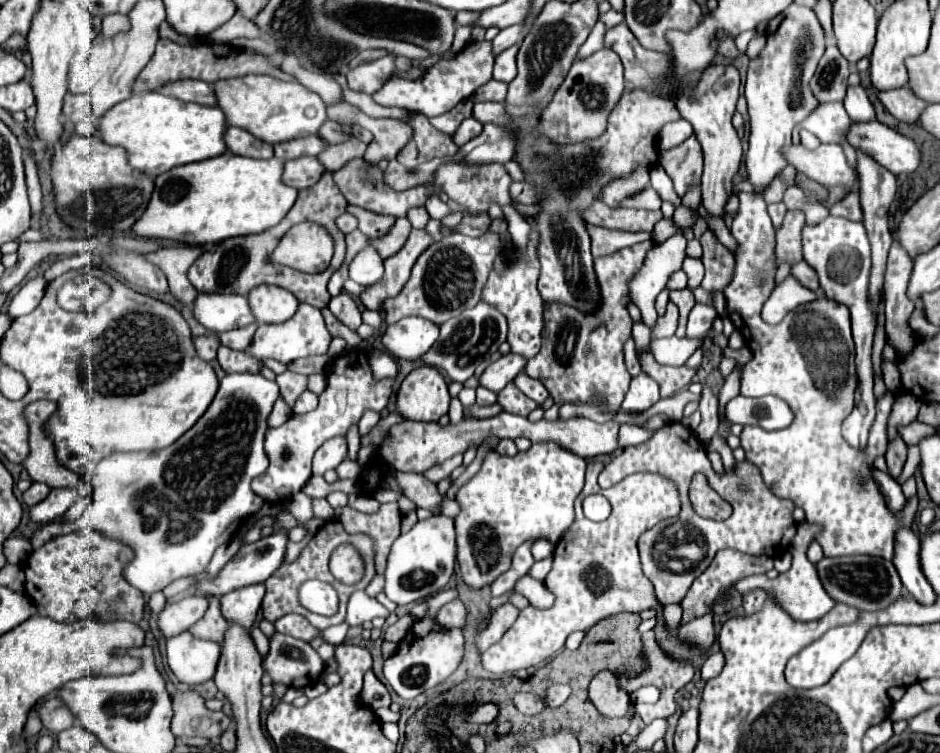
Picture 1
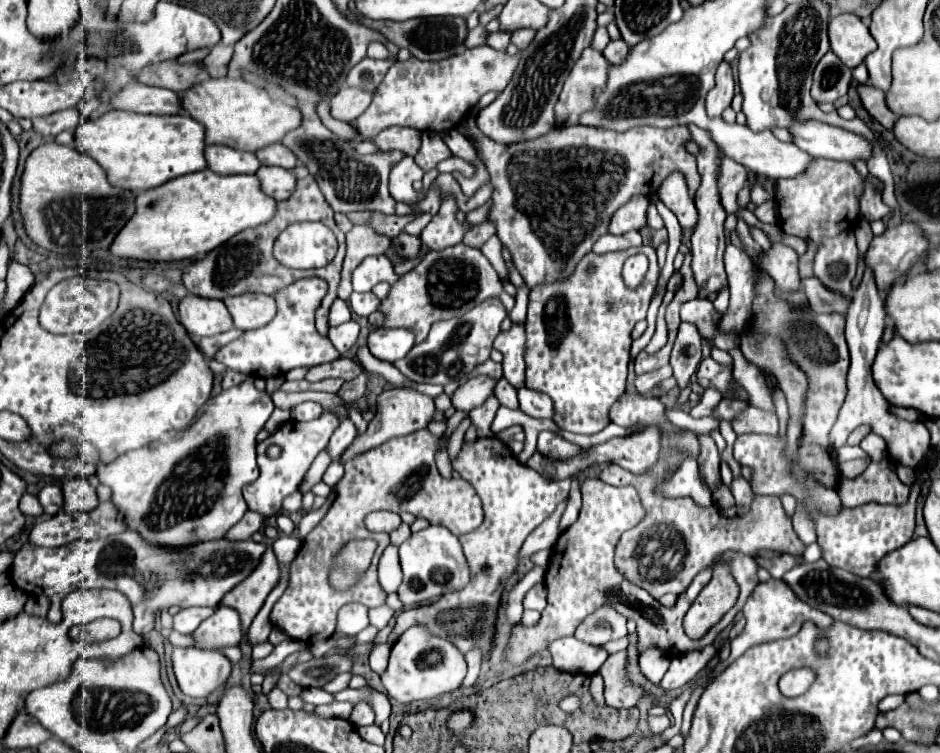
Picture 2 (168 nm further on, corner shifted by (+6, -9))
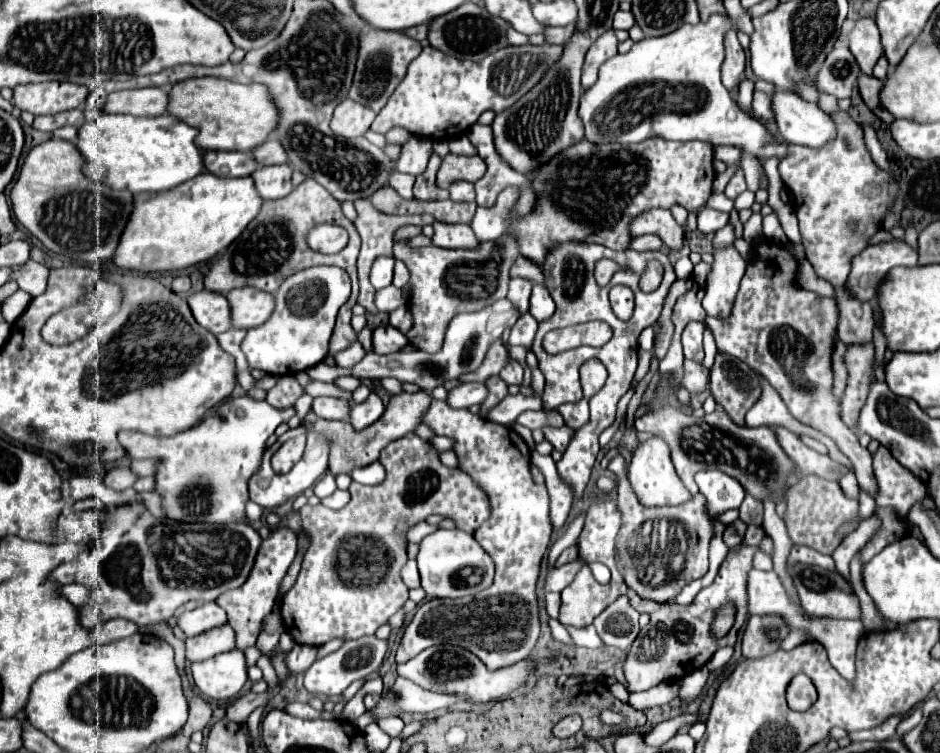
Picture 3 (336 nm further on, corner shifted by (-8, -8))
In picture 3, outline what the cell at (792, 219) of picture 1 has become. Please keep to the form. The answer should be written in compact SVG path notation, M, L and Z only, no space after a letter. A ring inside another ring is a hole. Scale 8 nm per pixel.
M846 112L832 114L834 122L838 122L838 138L824 148L806 148L806 146L790 146L790 158L780 162L780 176L786 188L794 196L794 210L800 222L800 234L804 238L804 250L808 262L814 266L814 272L828 280L832 286L844 286L850 274L850 262L860 250L866 246L866 238L872 238L880 230L880 222L888 204L896 198L898 186L892 178L878 170L870 152L866 150L864 136L860 124L856 124Z

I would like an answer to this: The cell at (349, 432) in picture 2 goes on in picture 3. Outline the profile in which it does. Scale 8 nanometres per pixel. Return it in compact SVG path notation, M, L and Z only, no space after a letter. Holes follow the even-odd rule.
M370 394L370 398L362 404L356 404L350 412L350 424L354 426L354 430L364 430L368 426L372 426L384 412L382 400L376 394Z

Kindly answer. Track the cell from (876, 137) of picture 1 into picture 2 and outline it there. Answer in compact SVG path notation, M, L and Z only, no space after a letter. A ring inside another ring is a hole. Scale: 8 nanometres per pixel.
M796 123L796 127L788 131L792 135L792 143L802 151L808 151L808 155L812 157L826 157L852 163L856 159L868 161L872 153L872 145L864 137L828 123Z

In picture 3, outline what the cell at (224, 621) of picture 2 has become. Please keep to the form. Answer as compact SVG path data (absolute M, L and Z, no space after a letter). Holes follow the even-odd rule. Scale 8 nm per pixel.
M222 624L212 630L206 630L204 634L188 638L186 658L190 662L198 662L198 660L206 660L234 648L236 648L236 632L230 624Z

